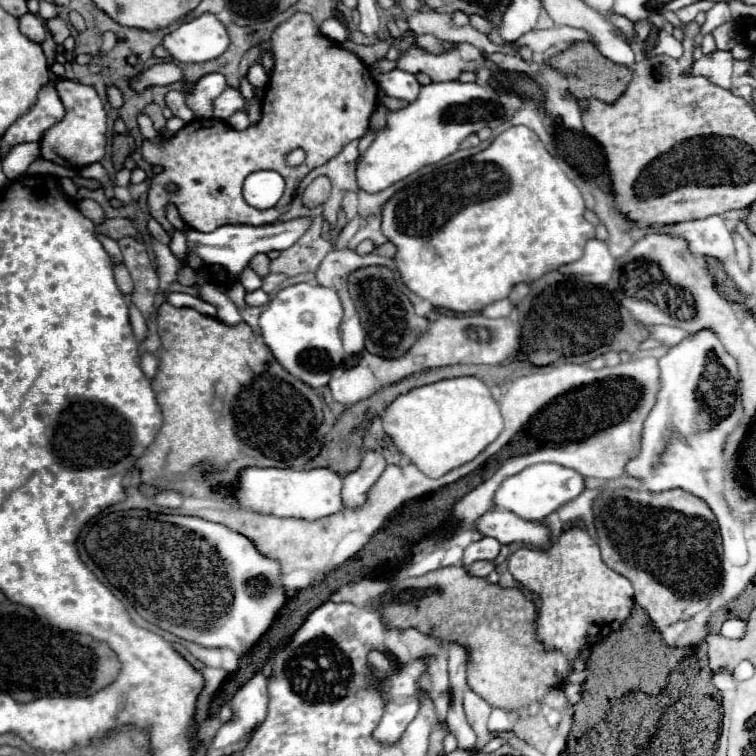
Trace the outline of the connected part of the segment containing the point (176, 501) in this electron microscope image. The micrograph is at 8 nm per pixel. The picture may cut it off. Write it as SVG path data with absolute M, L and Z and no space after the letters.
M159 492L159 494L155 494L153 496L153 502L157 504L157 506L163 506L163 508L177 508L181 502L183 502L183 496L179 494L179 492Z

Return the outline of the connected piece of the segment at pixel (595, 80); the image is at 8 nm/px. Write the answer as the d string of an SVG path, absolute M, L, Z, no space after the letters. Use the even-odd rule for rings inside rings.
M575 42L571 44L571 48L559 52L557 56L553 56L547 66L559 70L569 82L569 90L575 96L585 96L585 98L597 98L601 102L615 102L627 88L629 80L631 80L631 70L625 66L619 66L615 62L611 62L609 58L605 58L595 44L591 42Z

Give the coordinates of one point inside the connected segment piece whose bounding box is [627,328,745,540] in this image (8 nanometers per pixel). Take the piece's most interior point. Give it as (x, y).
(699, 404)

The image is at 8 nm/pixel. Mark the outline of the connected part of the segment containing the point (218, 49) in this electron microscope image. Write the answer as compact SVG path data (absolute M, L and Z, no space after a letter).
M203 14L169 32L163 46L179 62L207 62L229 48L227 26L215 14Z

